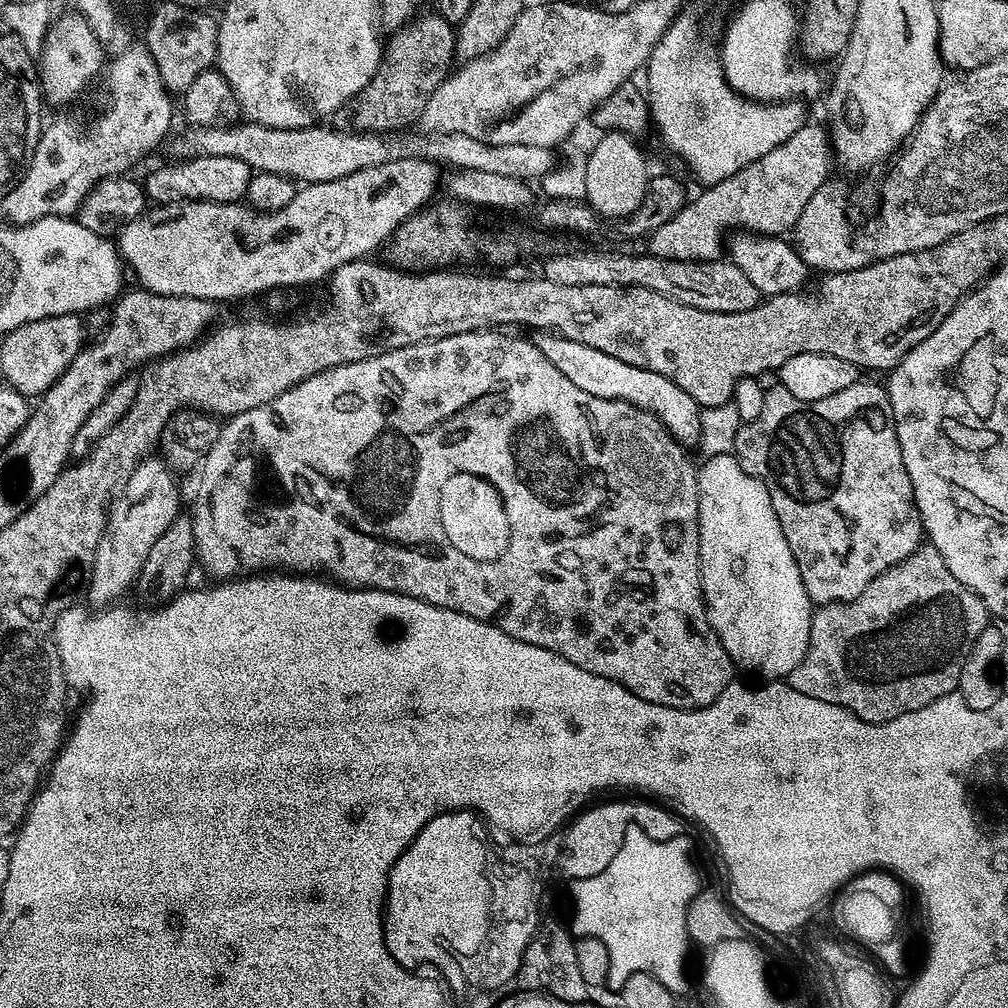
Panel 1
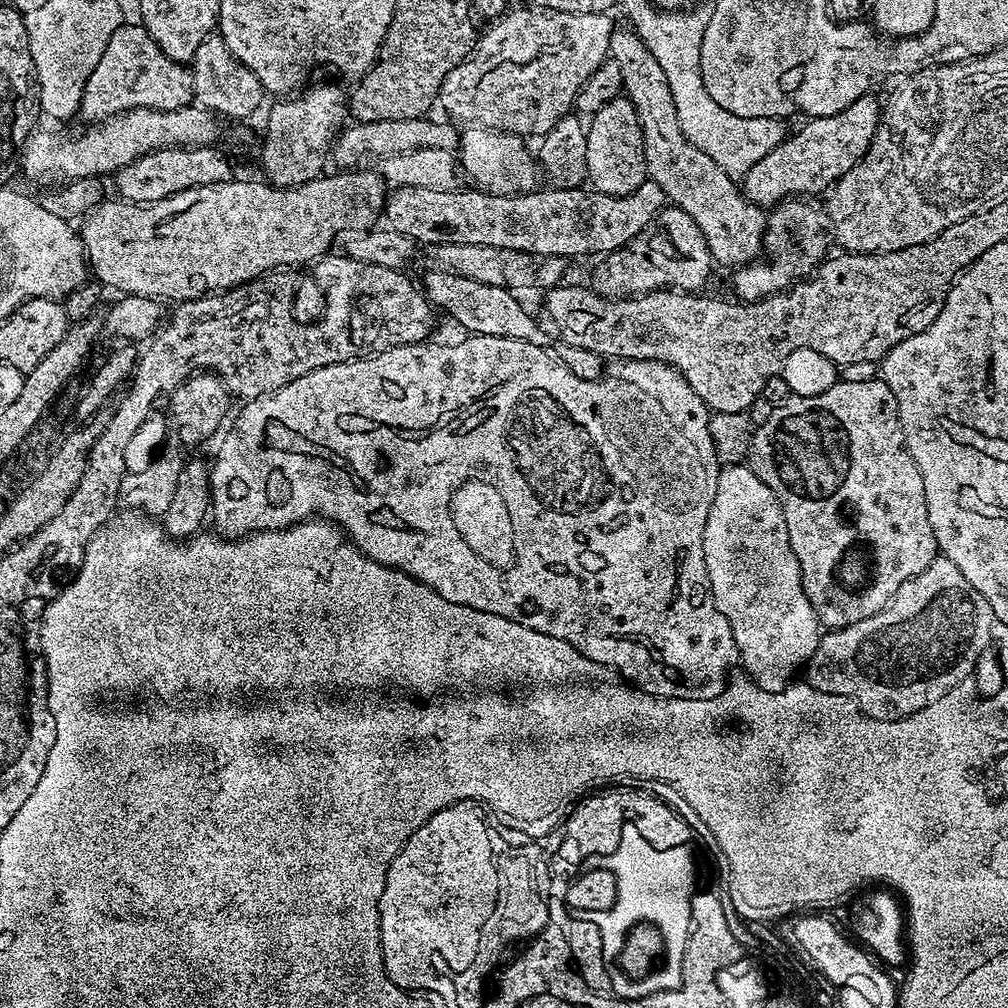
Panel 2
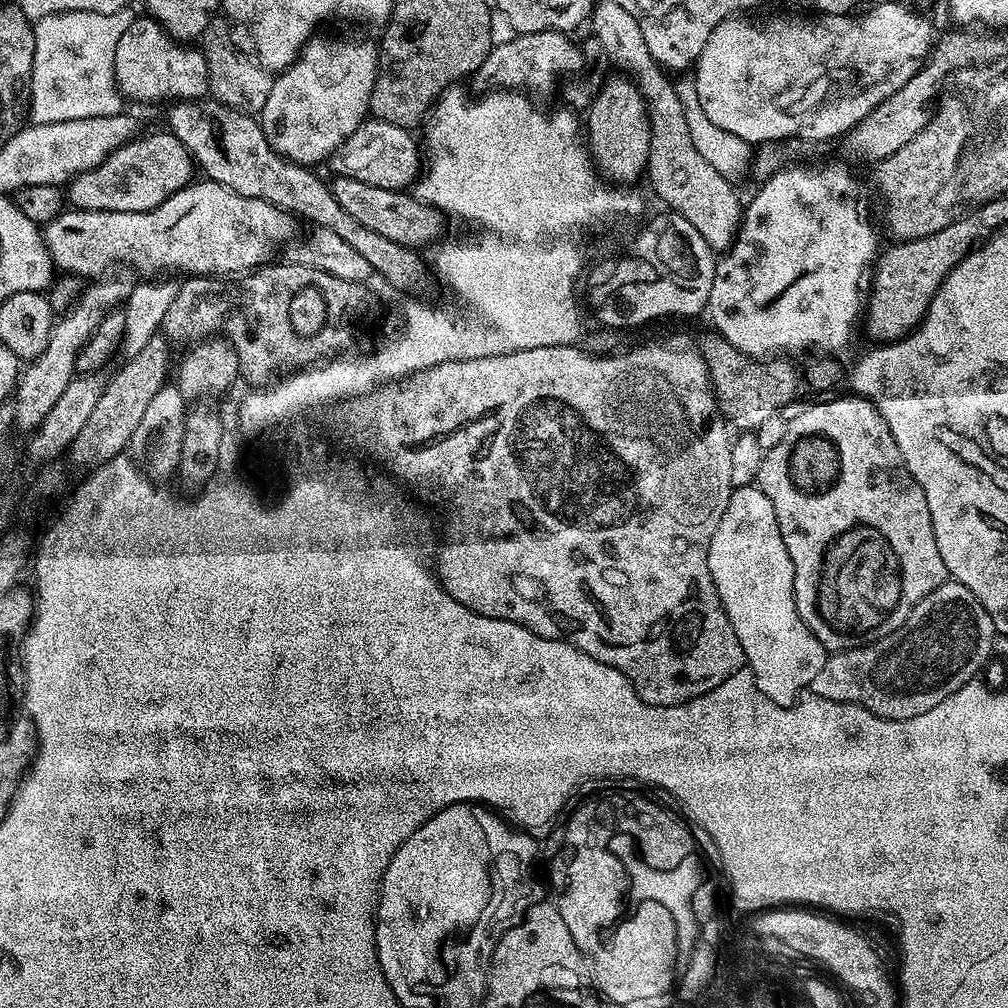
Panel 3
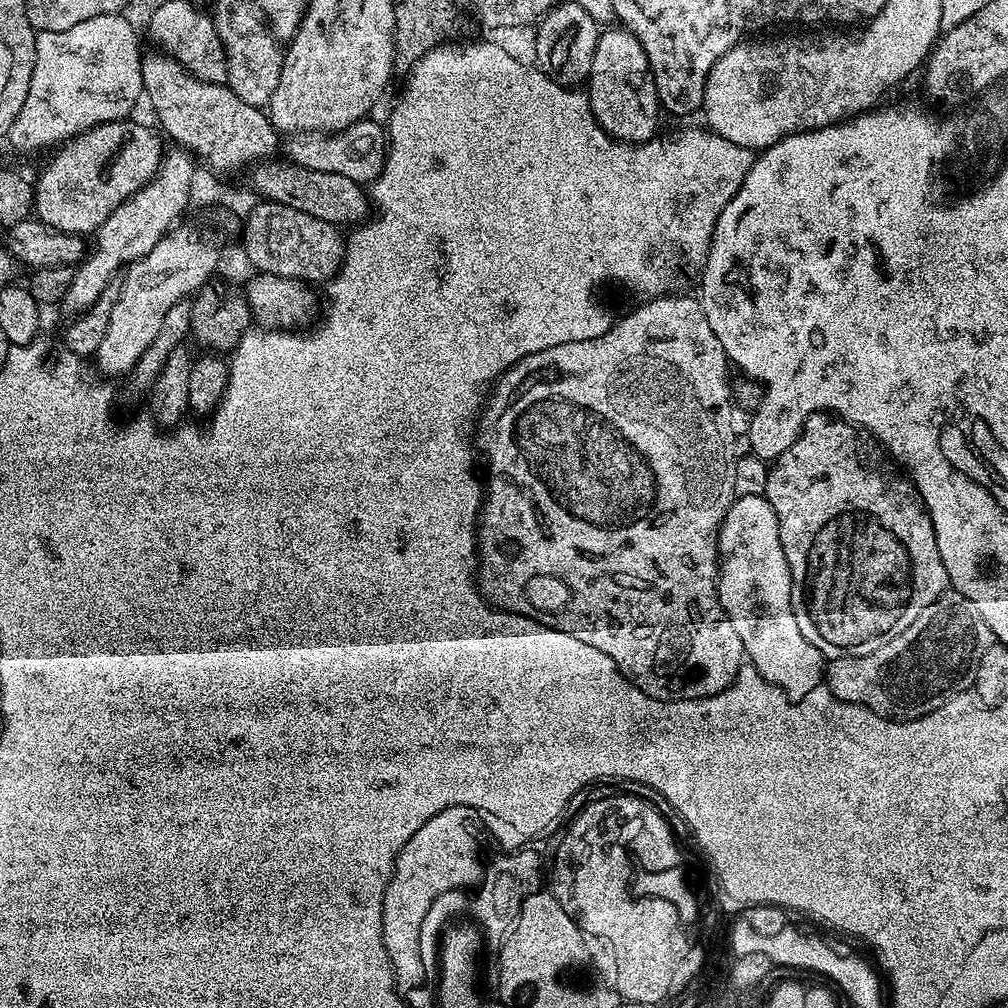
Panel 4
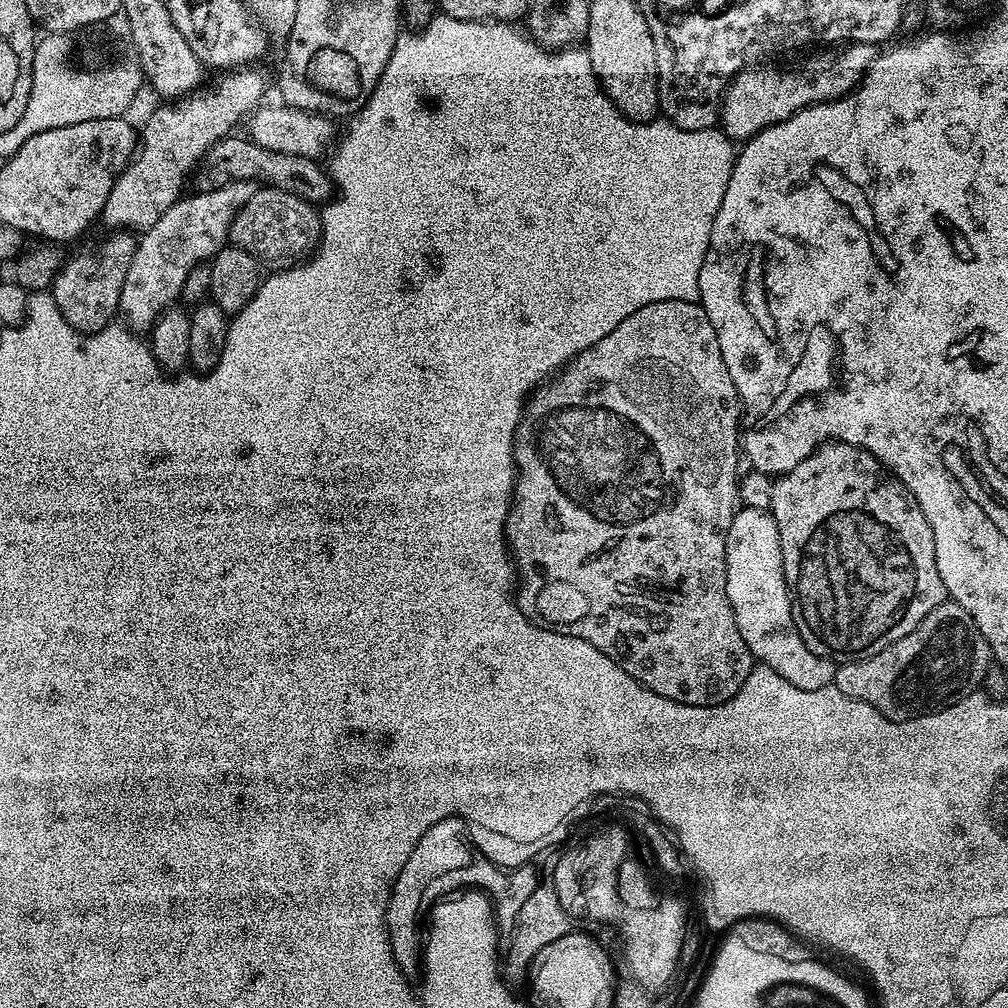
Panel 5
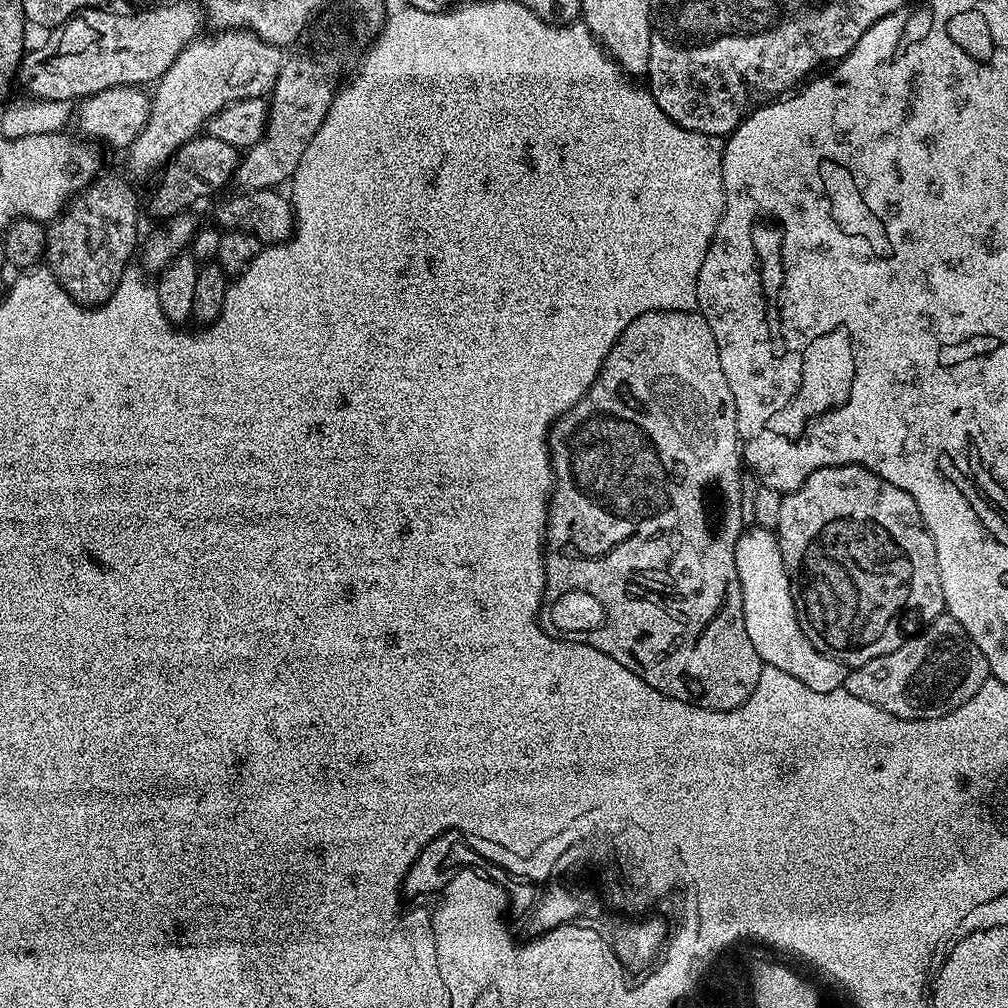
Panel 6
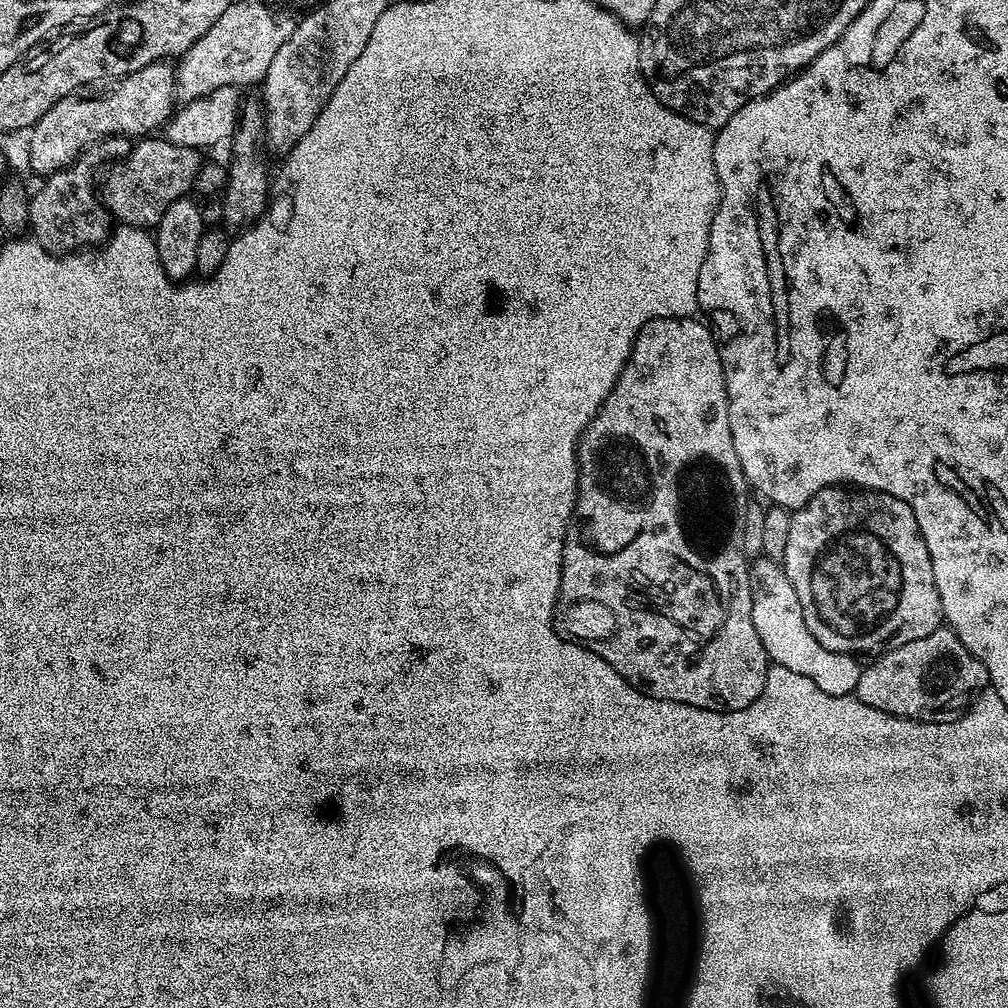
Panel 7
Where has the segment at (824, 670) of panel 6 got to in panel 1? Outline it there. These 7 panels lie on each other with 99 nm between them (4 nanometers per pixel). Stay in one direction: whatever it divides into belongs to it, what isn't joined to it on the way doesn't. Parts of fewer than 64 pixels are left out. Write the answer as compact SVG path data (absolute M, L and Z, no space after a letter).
M718 454L709 456L699 465L700 477L700 513L698 514L698 542L700 543L700 581L704 587L704 607L708 610L710 626L718 634L720 644L731 658L737 669L745 668L748 672L757 672L768 682L783 681L802 662L810 642L810 626L814 605L806 594L806 586L802 582L802 574L798 574L798 562L794 562L794 554L790 550L790 542L786 542L786 534L782 534L782 526L778 522L778 514L774 514L774 506L770 502L770 494L766 486L758 478L746 474L742 470L740 461L732 454Z

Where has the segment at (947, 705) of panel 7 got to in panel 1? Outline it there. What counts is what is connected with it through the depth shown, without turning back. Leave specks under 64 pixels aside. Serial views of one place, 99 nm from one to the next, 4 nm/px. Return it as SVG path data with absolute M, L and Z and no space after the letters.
M924 542L914 550L914 554L907 556L902 563L895 564L893 568L887 568L878 578L874 578L874 582L870 582L870 586L858 598L841 604L822 604L813 611L808 649L802 662L798 662L798 666L794 666L792 673L786 677L786 682L791 688L799 690L801 694L807 694L810 698L822 698L822 702L834 702L838 706L848 708L858 718L871 724L890 722L902 714L913 712L922 706L930 706L930 702L957 691L963 663L966 662L971 647L977 641L978 634L982 633L983 628L989 623L990 613L982 602L982 598L978 598L978 594L974 594L966 586L962 586L962 582L958 582L958 578L954 578L954 574L950 574L942 554L938 554L938 550L933 548L931 543Z

